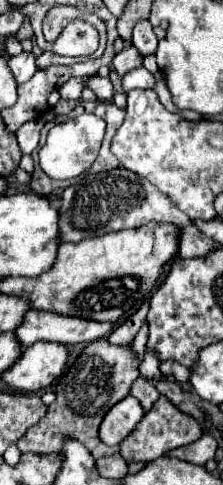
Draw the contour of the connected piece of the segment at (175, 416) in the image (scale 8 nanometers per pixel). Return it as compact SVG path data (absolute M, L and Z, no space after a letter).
M159 397L151 411L145 413L145 417L141 419L141 423L137 423L135 431L131 431L121 443L119 443L119 453L123 455L125 461L153 461L159 459L163 453L169 453L171 449L189 445L193 441L197 441L203 435L199 423L191 417L185 415L183 411L177 411L177 407L173 407L173 403L167 397Z

